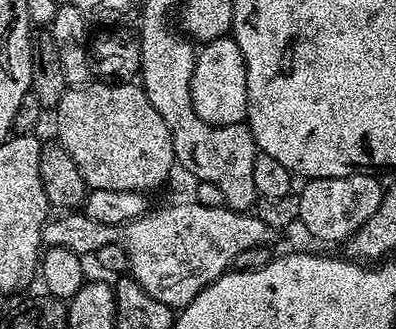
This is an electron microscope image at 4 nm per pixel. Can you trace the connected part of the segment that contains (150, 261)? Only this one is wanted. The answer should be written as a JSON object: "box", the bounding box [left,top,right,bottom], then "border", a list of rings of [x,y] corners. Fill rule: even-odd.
{"box":[120,202,276,310],"border":[[[197,202],[190,204],[170,204],[167,208],[148,210],[140,218],[129,220],[121,225],[120,245],[126,252],[129,275],[156,302],[164,302],[170,308],[181,310],[200,294],[216,278],[231,271],[234,259],[244,250],[264,248],[275,242],[276,230],[268,226],[257,214],[250,212],[234,212],[231,208],[209,208]]]}

